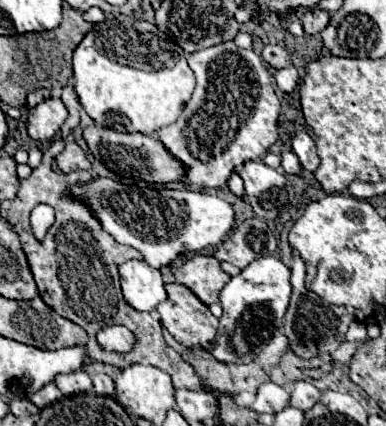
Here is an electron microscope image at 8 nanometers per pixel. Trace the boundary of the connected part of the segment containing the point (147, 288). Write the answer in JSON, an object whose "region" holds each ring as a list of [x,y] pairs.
{"region":[[[127,261],[119,267],[125,301],[137,311],[153,311],[167,299],[159,269],[143,261]]]}

